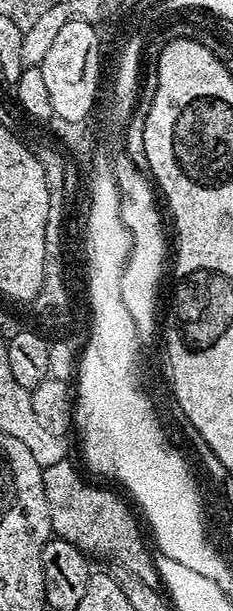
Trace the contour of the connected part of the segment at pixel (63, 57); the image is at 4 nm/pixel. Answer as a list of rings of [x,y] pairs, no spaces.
[[[71,20],[59,30],[52,46],[39,66],[43,71],[43,80],[47,83],[47,92],[51,95],[53,117],[56,120],[70,121],[77,125],[90,116],[92,100],[92,80],[99,72],[89,61],[89,46],[102,42],[102,34],[97,34],[98,26],[91,22]]]

